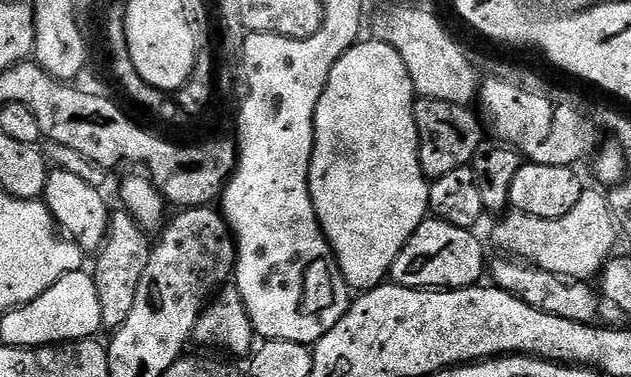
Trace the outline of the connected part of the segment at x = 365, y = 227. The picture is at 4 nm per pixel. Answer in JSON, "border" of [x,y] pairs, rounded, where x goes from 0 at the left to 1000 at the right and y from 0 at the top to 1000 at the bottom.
{"border":[[[607,103],[572,106],[539,149],[520,202],[501,286],[501,387],[488,483],[498,560],[553,759],[564,772],[594,767],[620,727],[624,687],[656,613],[680,573],[680,472],[666,440],[666,361],[659,334],[662,249],[637,167],[637,146]]]}

